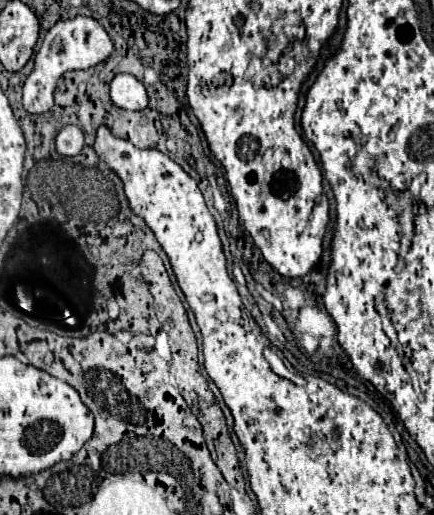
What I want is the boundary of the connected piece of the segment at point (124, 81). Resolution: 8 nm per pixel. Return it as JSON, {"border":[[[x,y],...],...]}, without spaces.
{"border":[[[120,73],[110,81],[110,97],[116,107],[128,111],[142,111],[148,105],[148,95],[142,81],[126,73]]]}

